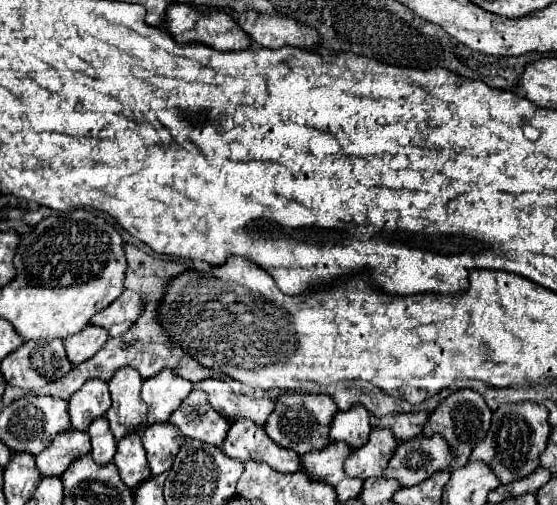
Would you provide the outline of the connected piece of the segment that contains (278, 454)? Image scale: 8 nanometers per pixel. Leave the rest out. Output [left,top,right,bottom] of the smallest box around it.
[222,418,302,474]

